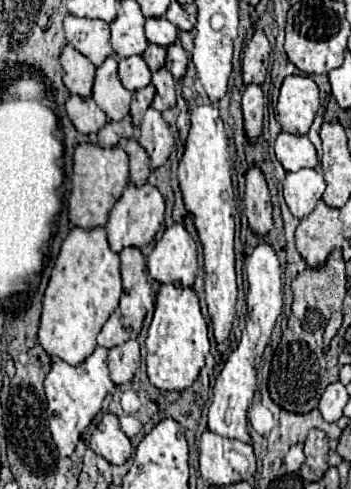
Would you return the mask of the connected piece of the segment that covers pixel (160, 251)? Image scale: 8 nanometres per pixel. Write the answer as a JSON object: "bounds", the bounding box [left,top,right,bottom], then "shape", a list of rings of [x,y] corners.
{"bounds":[148,224,198,286],"shape":[[[182,224],[164,230],[148,256],[148,272],[160,284],[192,286],[198,270],[196,244]]]}

